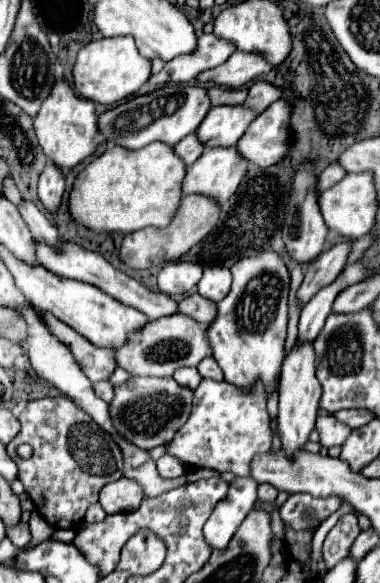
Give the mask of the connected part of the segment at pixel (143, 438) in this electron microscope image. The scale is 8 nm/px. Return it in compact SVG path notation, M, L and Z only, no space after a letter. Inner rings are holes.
M132 376L128 382L114 386L114 400L110 402L110 418L116 432L130 444L150 450L166 444L172 434L188 420L192 410L192 390L182 388L174 378L140 378Z

